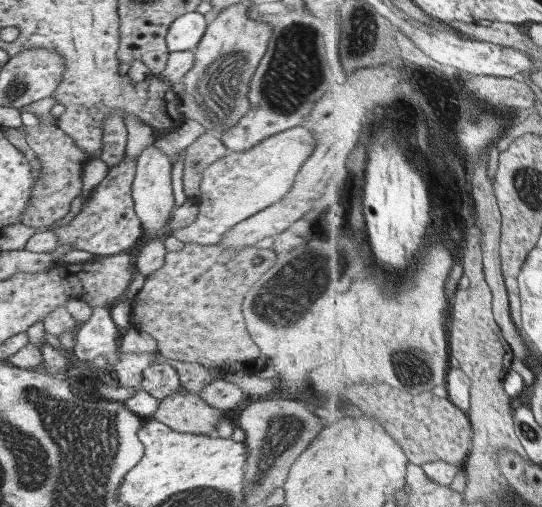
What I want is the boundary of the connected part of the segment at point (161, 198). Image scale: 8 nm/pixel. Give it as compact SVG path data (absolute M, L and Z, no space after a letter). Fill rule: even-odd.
M152 144L141 150L136 158L130 194L133 211L141 224L144 237L157 237L163 232L167 228L168 221L175 208L171 194L170 169L169 158L165 154L161 154Z

